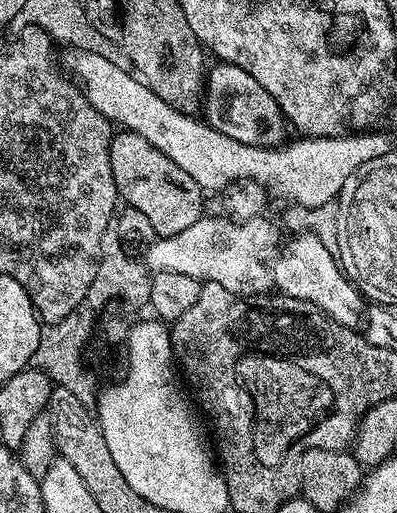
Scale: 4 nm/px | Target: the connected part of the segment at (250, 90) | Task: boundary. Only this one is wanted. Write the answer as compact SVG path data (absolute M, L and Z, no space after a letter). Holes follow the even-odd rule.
M217 62L208 69L203 93L203 116L215 130L227 134L244 144L260 148L276 148L286 143L285 128L287 121L281 107L239 66ZM205 112L205 113L204 113Z

